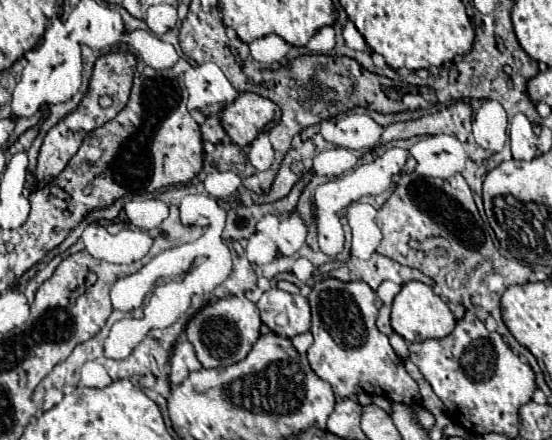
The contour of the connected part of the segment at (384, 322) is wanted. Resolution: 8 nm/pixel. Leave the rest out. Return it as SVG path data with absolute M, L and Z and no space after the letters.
M382 305L380 307L380 313L378 313L378 329L384 333L384 335L392 335L392 327L390 327L390 305Z

